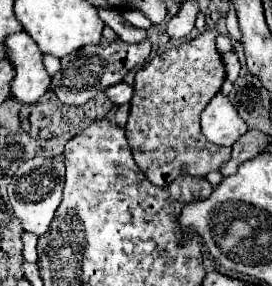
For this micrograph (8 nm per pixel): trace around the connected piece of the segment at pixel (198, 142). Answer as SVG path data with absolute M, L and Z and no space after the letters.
M206 29L196 39L154 57L136 73L126 137L138 167L154 185L164 187L182 173L206 177L230 159L230 147L212 145L200 131L200 113L212 95L220 91L226 77L214 43L216 37L216 29Z

